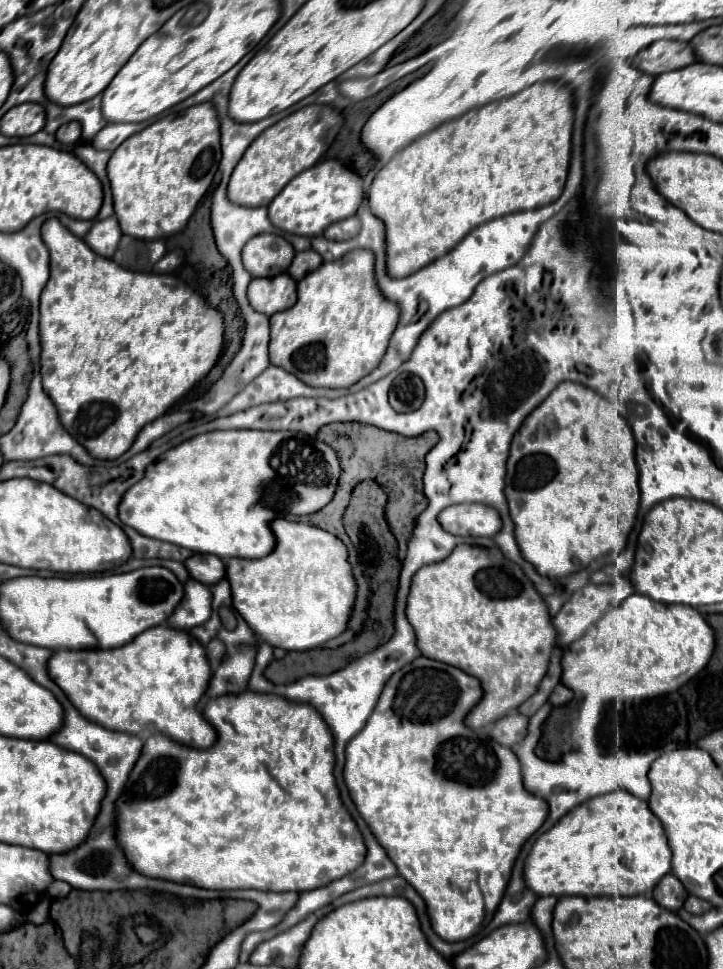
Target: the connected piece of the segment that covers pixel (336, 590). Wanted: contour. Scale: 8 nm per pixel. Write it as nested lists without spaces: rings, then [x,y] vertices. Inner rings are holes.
[[[285,518],[273,520],[277,546],[261,560],[227,560],[233,608],[267,644],[283,650],[311,650],[345,632],[357,598],[347,546],[333,534]]]

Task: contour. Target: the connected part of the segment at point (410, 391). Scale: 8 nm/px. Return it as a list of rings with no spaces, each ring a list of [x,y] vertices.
[[[401,374],[397,380],[393,380],[393,386],[389,390],[389,404],[395,412],[413,412],[423,404],[425,388],[419,376],[405,376]]]

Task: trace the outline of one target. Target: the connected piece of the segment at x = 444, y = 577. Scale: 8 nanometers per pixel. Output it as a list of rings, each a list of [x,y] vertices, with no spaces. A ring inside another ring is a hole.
[[[459,544],[443,562],[421,568],[413,576],[407,618],[411,626],[415,626],[417,646],[423,656],[457,666],[481,680],[485,696],[469,712],[465,720],[469,728],[485,728],[495,724],[497,718],[503,718],[529,700],[547,674],[551,652],[557,646],[557,630],[543,596],[537,592],[535,584],[527,578],[521,566],[505,558],[497,546],[481,548]]]

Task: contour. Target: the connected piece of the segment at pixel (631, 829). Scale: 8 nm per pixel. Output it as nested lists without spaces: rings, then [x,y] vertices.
[[[613,790],[573,808],[569,814],[565,814],[565,818],[561,818],[561,822],[537,838],[525,862],[525,882],[539,896],[637,896],[653,890],[655,884],[667,872],[671,872],[671,856],[665,828],[651,812],[647,800],[635,798],[627,790]]]

